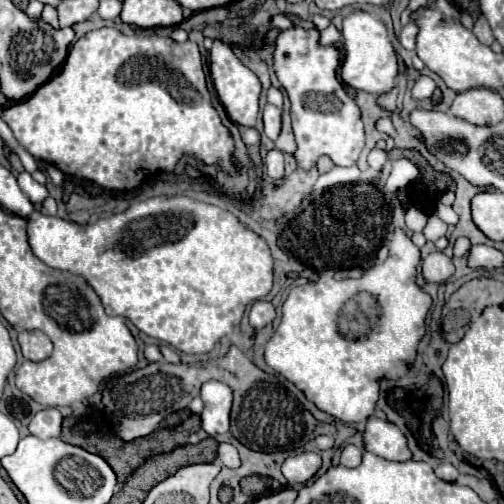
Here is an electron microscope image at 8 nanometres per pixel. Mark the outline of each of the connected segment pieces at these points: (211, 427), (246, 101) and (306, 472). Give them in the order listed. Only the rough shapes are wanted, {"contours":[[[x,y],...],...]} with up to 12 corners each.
{"contours":[[[210,380],[200,388],[202,430],[218,436],[230,428],[232,390]],[[222,42],[210,52],[218,100],[254,126],[262,84]],[[316,452],[286,458],[282,474],[290,484],[304,484],[320,470]]]}

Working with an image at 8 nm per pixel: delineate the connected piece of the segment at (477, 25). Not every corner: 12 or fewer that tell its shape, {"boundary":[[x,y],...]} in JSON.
{"boundary":[[478,16],[472,32],[486,46],[494,42],[494,34],[484,16]]}

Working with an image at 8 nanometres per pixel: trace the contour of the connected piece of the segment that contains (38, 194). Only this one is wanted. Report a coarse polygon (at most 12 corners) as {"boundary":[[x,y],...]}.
{"boundary":[[28,172],[18,176],[22,192],[36,208],[48,198],[46,188]]}

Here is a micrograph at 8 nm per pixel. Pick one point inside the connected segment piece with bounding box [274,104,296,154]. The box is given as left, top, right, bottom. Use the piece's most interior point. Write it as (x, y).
(286, 143)

